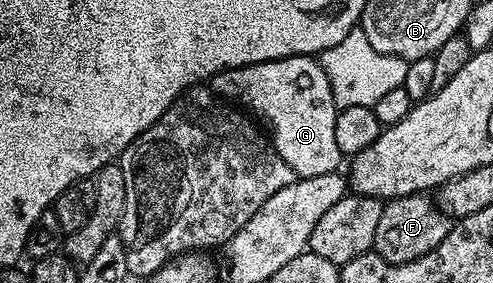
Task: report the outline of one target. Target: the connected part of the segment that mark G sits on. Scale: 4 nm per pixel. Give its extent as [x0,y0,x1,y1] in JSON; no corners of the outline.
[211,56,343,178]

